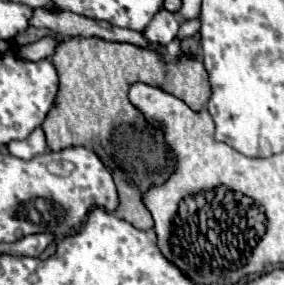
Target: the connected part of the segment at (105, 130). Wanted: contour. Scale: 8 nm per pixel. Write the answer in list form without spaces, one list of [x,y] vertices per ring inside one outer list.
[[[70,38],[56,46],[52,64],[56,72],[60,72],[60,90],[56,106],[52,106],[42,122],[48,148],[58,152],[64,148],[84,146],[106,158],[106,166],[114,176],[120,200],[114,216],[130,222],[138,230],[150,230],[150,214],[144,208],[140,194],[152,184],[166,180],[172,168],[170,150],[156,130],[150,130],[146,124],[142,128],[130,124],[128,88],[134,82],[144,82],[180,98],[192,110],[200,112],[204,110],[210,94],[208,74],[202,62],[182,58],[174,64],[166,64],[160,54],[140,50],[132,44],[100,42],[100,38]]]

